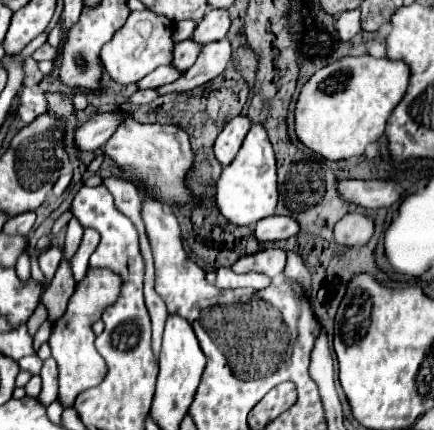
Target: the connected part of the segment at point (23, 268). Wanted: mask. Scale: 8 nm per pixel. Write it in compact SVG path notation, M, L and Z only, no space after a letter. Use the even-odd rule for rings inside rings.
M28 246L26 248L26 251L22 253L22 257L18 258L17 264L16 264L16 273L19 277L20 281L22 283L26 283L28 279L30 279L30 257L27 252Z

